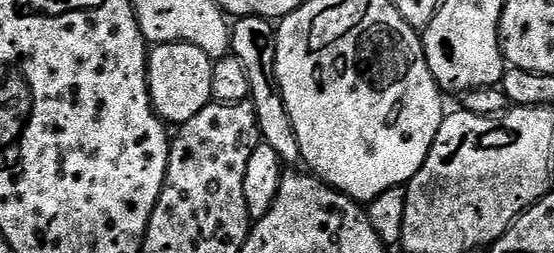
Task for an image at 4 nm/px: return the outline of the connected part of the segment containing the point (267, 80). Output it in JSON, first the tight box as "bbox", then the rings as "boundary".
{"bbox":[230,16,303,165],"boundary":[[[240,16],[234,21],[230,34],[230,51],[237,58],[241,58],[246,72],[249,73],[251,87],[249,102],[255,107],[255,117],[262,143],[273,146],[273,150],[277,150],[284,165],[298,165],[303,155],[297,146],[297,130],[293,130],[293,122],[289,118],[289,110],[285,106],[285,98],[277,78],[276,25],[263,16]]]}

